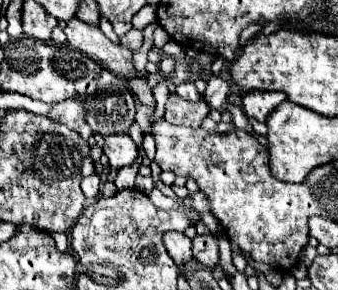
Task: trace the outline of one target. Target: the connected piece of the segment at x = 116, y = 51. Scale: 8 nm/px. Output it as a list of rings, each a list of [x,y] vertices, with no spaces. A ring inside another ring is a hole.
[[[73,17],[67,21],[63,31],[65,31],[71,47],[75,47],[77,51],[83,51],[91,59],[99,61],[113,75],[121,75],[121,77],[137,75],[139,77],[139,73],[133,69],[131,51],[113,43],[111,39],[107,39],[97,25],[89,25],[89,23],[81,21],[79,17]]]

